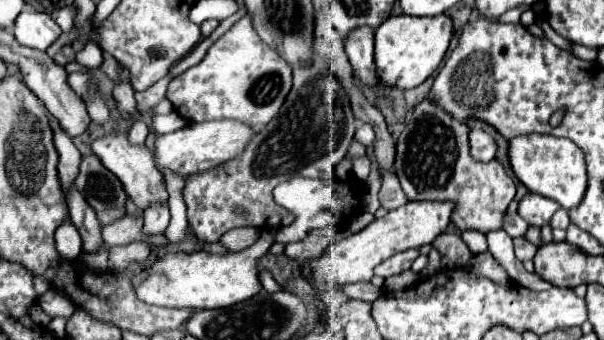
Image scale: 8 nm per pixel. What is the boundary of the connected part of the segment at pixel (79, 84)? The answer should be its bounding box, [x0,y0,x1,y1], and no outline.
[69,73,89,93]

